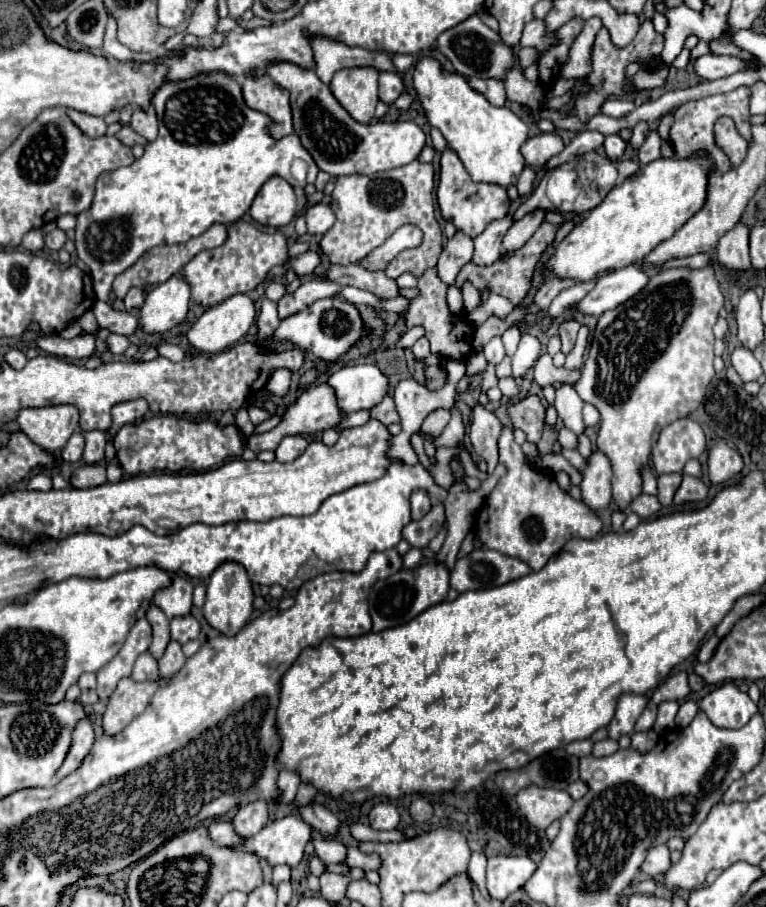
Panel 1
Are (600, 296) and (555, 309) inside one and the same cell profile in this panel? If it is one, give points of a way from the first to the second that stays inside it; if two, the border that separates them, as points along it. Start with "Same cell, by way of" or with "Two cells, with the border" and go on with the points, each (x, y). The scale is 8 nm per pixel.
Two cells, with the border (573, 308), (578, 302), (580, 302), (581, 299), (585, 298), (585, 295), (588, 295), (589, 291), (592, 291), (593, 285), (597, 282), (597, 277)

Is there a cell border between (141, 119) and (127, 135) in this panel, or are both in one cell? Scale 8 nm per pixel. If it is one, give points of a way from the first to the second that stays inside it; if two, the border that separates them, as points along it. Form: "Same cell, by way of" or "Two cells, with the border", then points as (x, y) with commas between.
Two cells, with the border (129, 124), (138, 134), (141, 134), (142, 136), (144, 136), (144, 138), (146, 138), (147, 143)

